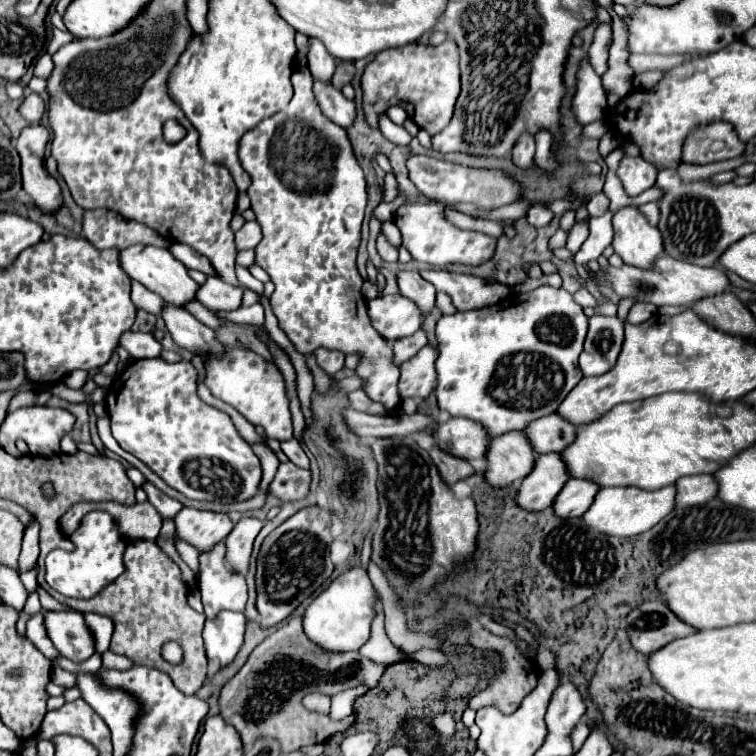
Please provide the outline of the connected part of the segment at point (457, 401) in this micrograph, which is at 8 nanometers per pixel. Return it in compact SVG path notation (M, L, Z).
M542 286L528 294L510 294L500 304L442 316L436 326L440 356L436 360L440 410L484 424L490 436L524 430L530 422L558 410L570 390L582 380L578 356L588 332L588 318L566 290Z

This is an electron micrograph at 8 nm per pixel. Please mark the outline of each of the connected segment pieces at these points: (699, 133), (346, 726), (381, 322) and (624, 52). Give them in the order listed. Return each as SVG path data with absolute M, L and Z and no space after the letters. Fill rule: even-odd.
M716 120L710 124L702 124L700 128L692 128L692 134L686 136L682 146L684 162L692 164L710 164L728 158L738 158L748 150L748 142L742 142L734 132L732 124L724 120Z
M290 618L284 626L264 638L240 672L222 688L220 714L240 732L244 744L252 744L258 736L276 736L282 742L282 750L292 752L308 744L326 742L338 732L348 732L356 720L352 714L334 722L330 716L309 711L302 704L304 694L314 690L334 696L356 686L358 682L354 680L366 680L368 686L376 686L382 672L380 666L358 652L322 650L304 634L302 618Z
M402 294L368 300L368 316L372 320L372 326L392 342L404 336L412 336L416 330L420 330L424 320L424 314L416 306L416 302Z
M614 14L612 16L612 46L610 46L610 68L602 76L604 90L610 90L624 98L626 94L634 92L634 86L630 84L630 78L634 76L634 70L628 64L630 50L628 50L628 26L624 26L624 20Z

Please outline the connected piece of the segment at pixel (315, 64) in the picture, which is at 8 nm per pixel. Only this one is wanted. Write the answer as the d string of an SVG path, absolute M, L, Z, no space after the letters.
M308 38L308 68L312 76L320 80L330 80L334 74L336 62L318 38Z

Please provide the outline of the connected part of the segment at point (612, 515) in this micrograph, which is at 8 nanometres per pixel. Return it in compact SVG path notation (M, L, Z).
M614 486L614 488L600 488L596 494L596 500L592 508L582 516L582 520L596 528L598 532L604 532L608 536L636 536L652 526L656 526L664 516L668 516L674 510L676 504L676 486L666 486L660 490L642 490L634 486Z

